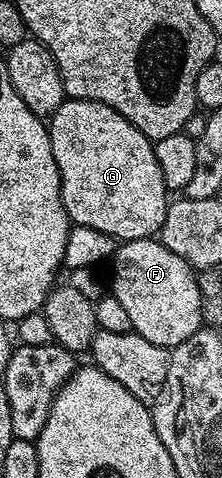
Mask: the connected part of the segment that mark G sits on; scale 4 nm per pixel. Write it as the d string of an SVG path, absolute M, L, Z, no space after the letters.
M84 98L64 100L57 112L51 115L49 129L53 160L57 160L61 176L63 207L74 225L97 228L97 232L105 232L123 242L158 235L169 205L169 191L165 180L161 180L161 168L157 168L157 156L151 139L113 108Z

